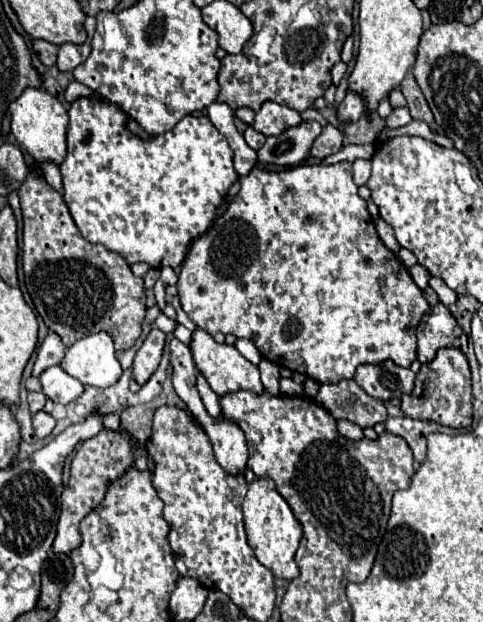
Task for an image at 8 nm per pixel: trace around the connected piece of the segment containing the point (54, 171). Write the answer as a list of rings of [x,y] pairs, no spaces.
[[[38,162],[38,168],[42,170],[42,174],[44,174],[46,182],[48,182],[54,190],[62,192],[62,176],[60,176],[58,166],[56,166],[54,162]]]

